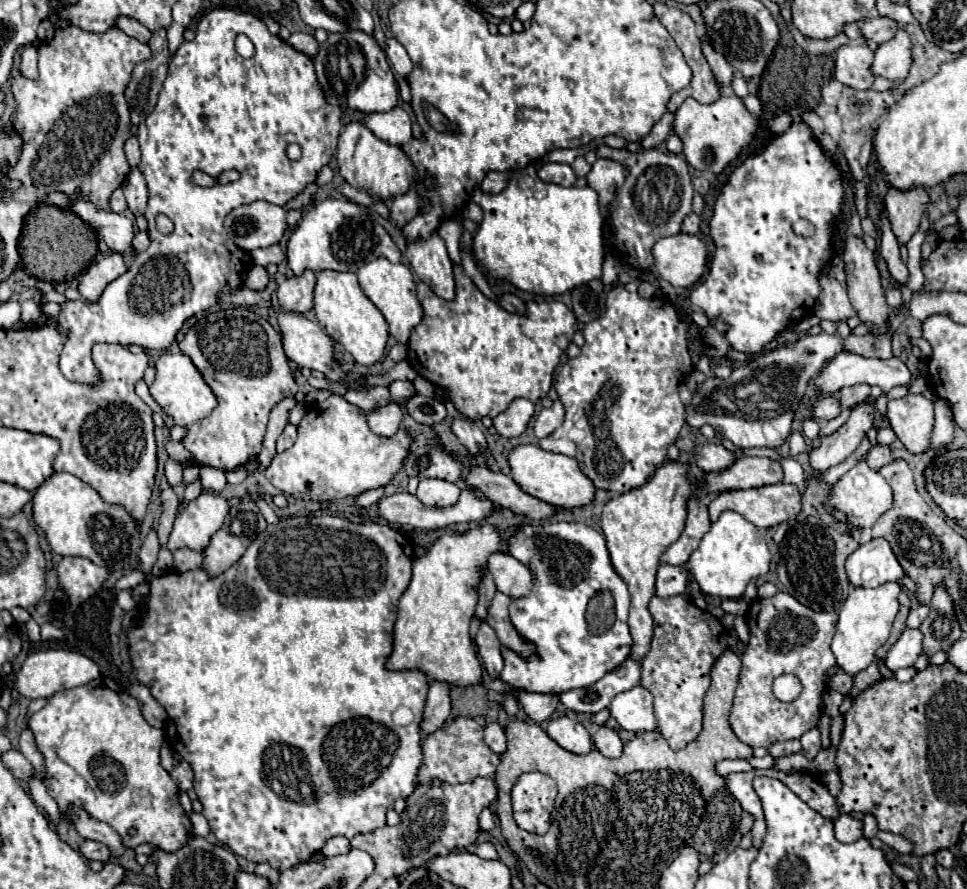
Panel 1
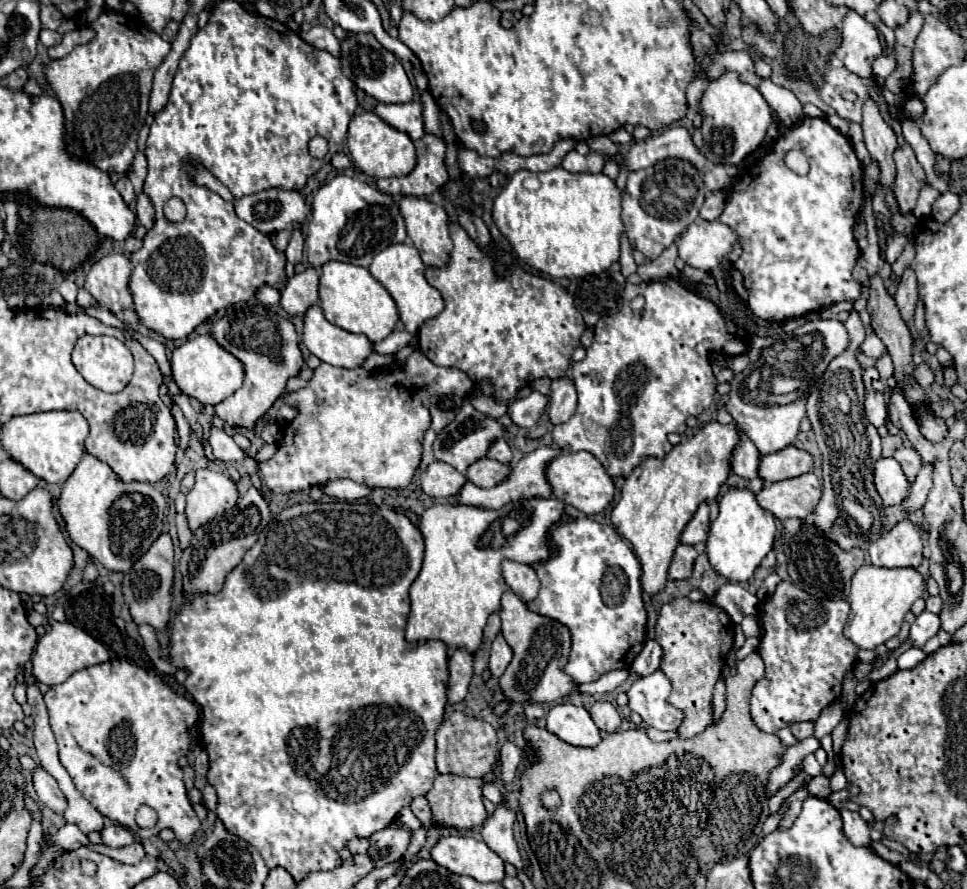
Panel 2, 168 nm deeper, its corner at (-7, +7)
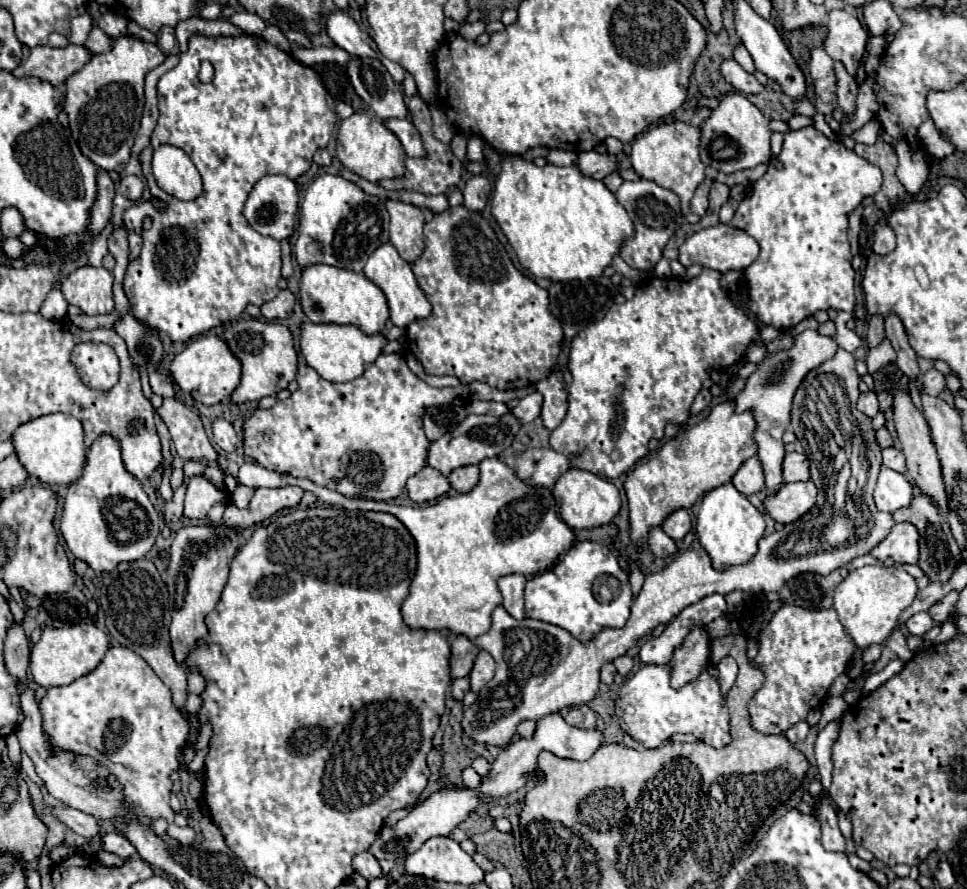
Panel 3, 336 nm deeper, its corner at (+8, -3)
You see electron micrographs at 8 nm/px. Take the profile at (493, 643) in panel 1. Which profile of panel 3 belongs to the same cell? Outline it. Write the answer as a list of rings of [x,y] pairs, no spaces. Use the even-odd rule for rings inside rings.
[[[480,650],[474,668],[470,672],[470,690],[478,694],[492,680],[492,676],[494,676],[494,658],[488,652]]]

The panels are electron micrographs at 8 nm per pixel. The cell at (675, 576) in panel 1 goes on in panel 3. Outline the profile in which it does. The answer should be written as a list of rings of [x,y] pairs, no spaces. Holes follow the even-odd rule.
[[[660,526],[650,528],[650,532],[648,532],[648,546],[654,552],[654,556],[658,556],[658,558],[672,556],[678,550],[676,542],[672,538],[668,538],[668,534],[664,534],[664,530]]]

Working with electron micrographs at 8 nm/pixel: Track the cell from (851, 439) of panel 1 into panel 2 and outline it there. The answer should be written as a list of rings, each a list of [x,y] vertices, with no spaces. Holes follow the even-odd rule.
[[[869,392],[865,396],[865,416],[873,426],[883,426],[887,420],[887,404],[881,392]]]

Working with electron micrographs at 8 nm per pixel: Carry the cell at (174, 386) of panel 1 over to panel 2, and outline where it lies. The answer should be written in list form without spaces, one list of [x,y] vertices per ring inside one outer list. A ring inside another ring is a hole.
[[[193,336],[171,354],[171,380],[189,398],[199,400],[203,406],[215,406],[231,396],[243,384],[243,364],[225,352],[211,336]]]

